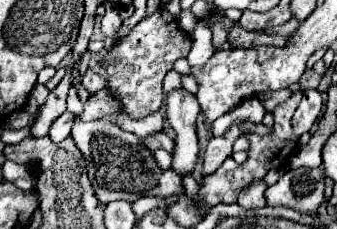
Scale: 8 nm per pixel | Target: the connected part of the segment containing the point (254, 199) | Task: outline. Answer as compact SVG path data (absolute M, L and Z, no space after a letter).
M253 181L251 185L247 185L243 189L243 193L239 195L239 205L245 207L245 209L257 209L257 207L263 207L267 201L265 201L265 189L267 189L267 183L265 181Z

